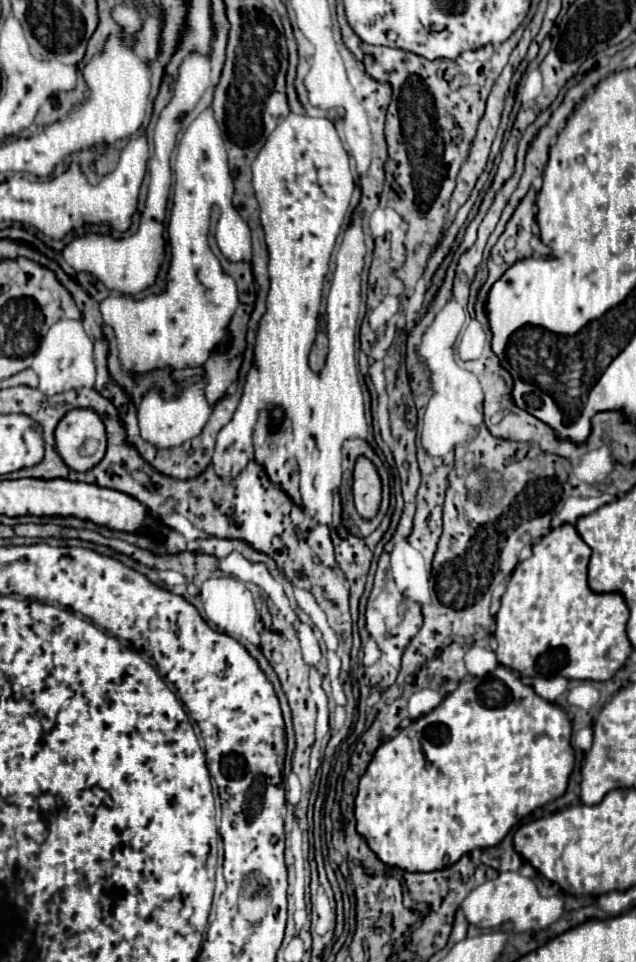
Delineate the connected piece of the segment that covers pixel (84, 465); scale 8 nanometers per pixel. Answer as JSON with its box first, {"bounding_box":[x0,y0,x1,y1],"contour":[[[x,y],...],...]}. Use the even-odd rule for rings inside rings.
{"bounding_box":[54,410,106,472],"contour":[[[72,410],[54,430],[56,448],[68,468],[86,472],[96,466],[106,452],[106,430],[96,412]]]}

